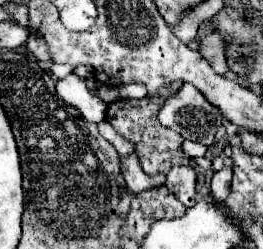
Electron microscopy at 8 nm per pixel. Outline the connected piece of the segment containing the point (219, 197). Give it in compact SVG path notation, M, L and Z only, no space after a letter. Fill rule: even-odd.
M224 166L220 172L214 174L210 192L212 192L212 198L218 204L222 204L228 198L228 194L230 194L230 180L232 180L232 168L230 166Z

